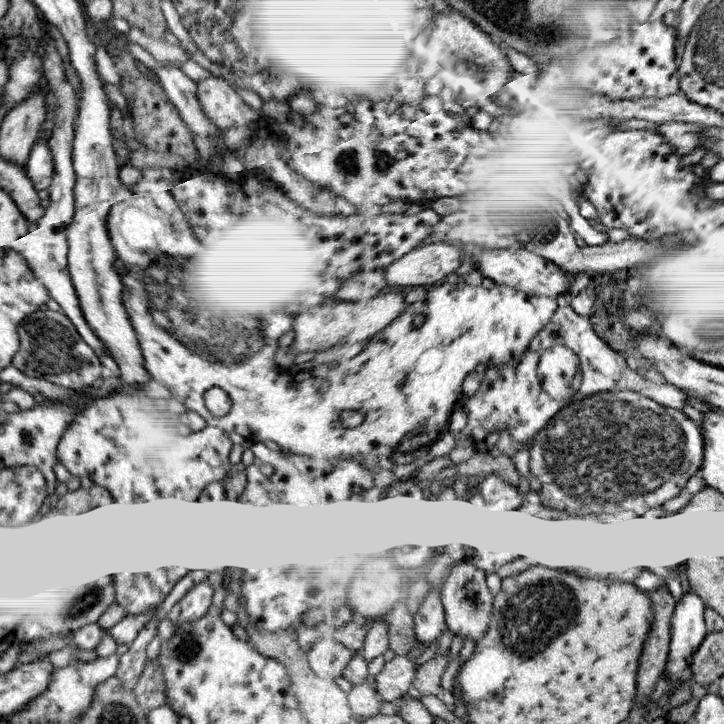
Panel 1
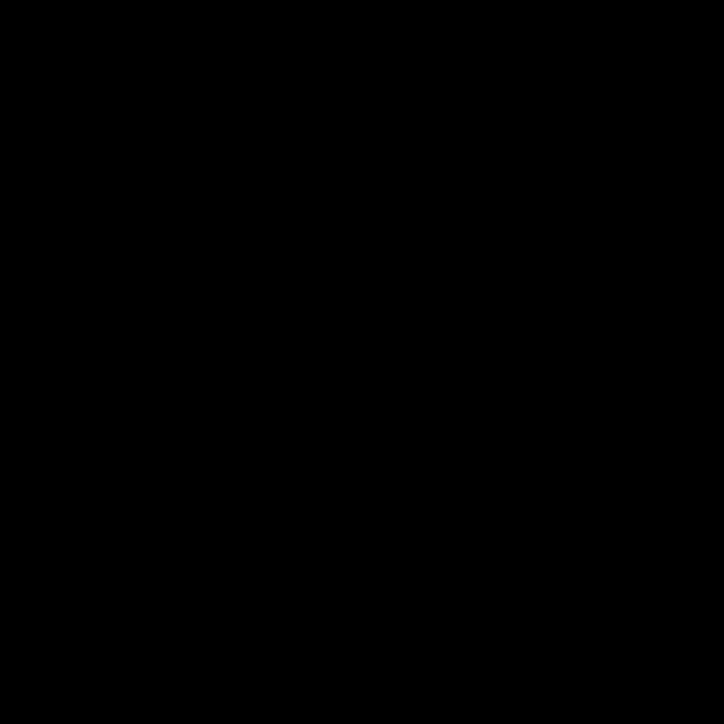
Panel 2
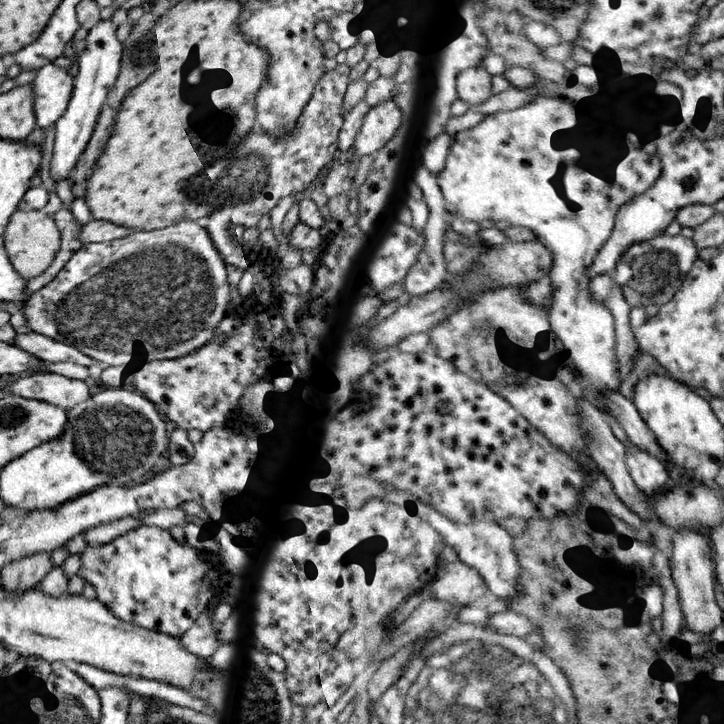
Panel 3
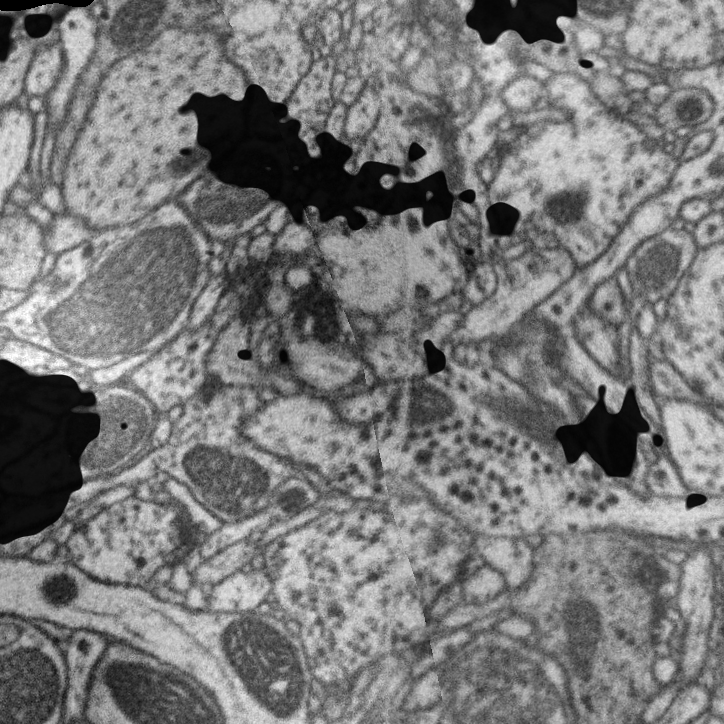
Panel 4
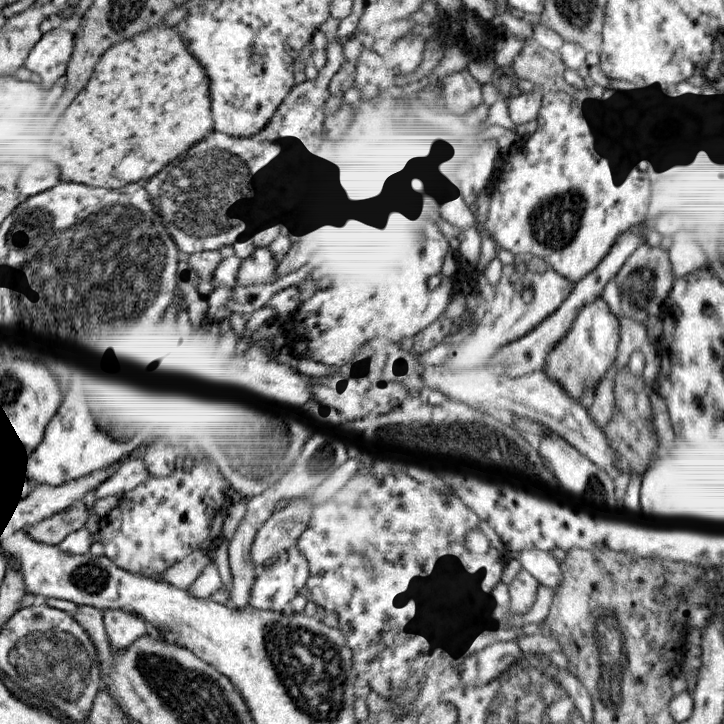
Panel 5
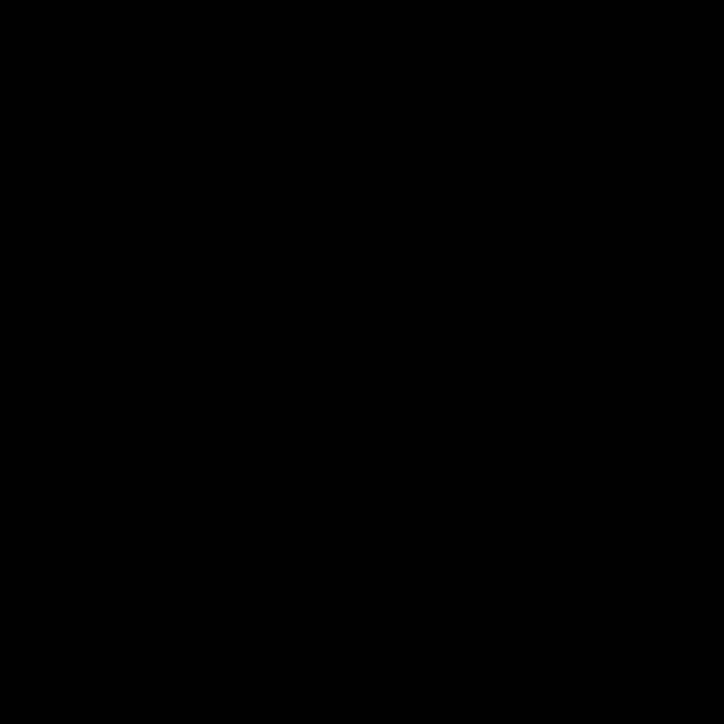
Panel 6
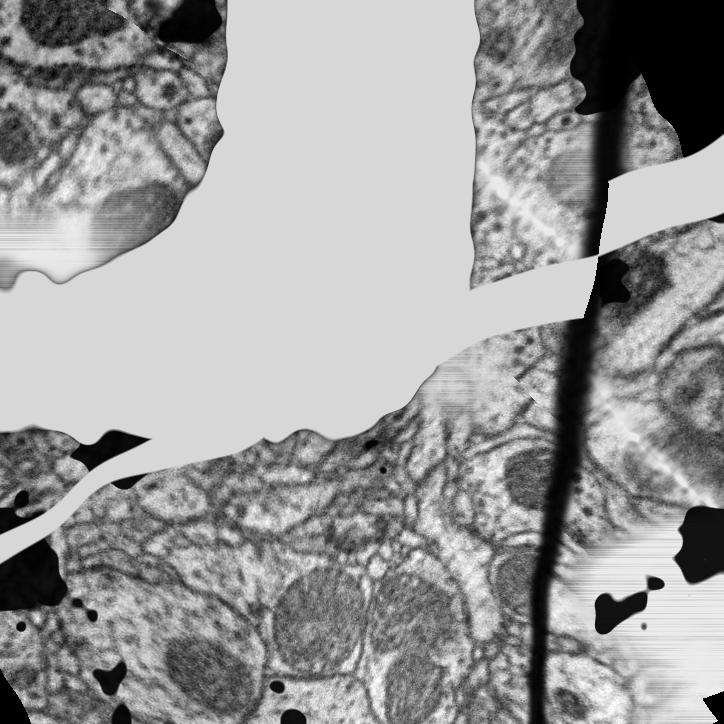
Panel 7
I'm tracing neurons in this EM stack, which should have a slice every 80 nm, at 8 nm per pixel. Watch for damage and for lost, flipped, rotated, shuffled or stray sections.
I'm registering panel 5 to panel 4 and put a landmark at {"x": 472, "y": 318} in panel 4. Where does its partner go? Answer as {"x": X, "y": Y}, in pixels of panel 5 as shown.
{"x": 446, "y": 354}

